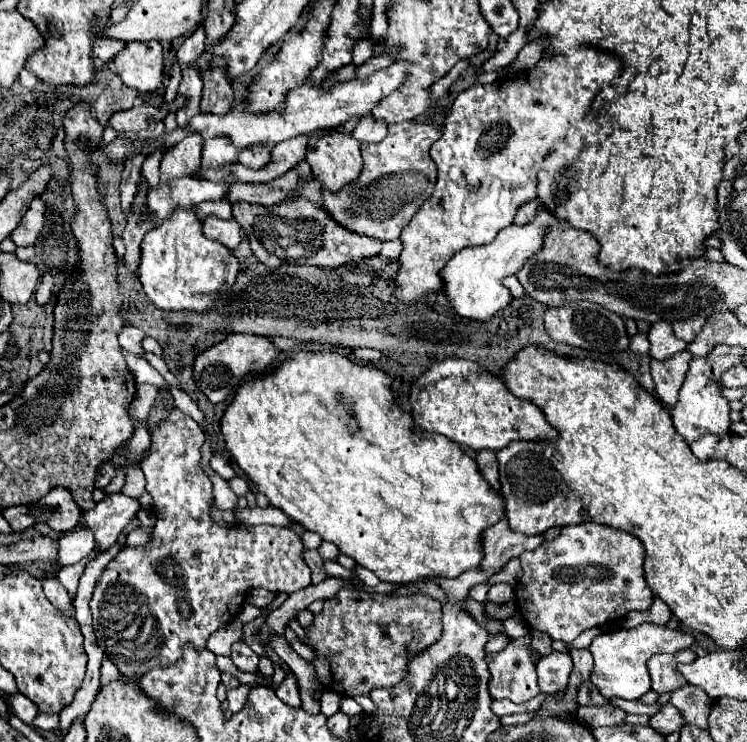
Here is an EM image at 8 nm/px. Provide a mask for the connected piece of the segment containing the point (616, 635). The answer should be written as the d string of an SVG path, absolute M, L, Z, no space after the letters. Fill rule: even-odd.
M644 623L634 629L618 629L598 635L590 643L590 653L594 657L594 669L590 675L590 683L600 691L604 699L640 699L650 691L650 675L648 675L648 659L656 653L676 653L680 649L692 647L694 637L682 631L674 631L660 625Z

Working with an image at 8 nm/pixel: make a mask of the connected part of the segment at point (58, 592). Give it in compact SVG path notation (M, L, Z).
M42 577L42 589L48 595L48 599L54 603L54 607L72 607L72 599L68 595L68 591L62 587L62 583L56 577Z

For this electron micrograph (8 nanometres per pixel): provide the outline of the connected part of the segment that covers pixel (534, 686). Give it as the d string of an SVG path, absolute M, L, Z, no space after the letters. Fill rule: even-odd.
M526 635L522 639L508 643L504 651L488 657L488 669L492 675L488 687L490 687L492 699L510 699L514 703L524 703L540 693L538 683L536 683L536 665L532 665L528 645L530 645L530 637Z

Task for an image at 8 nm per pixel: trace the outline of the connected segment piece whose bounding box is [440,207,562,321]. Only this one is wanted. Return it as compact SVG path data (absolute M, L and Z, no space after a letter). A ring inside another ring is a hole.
M540 207L532 223L524 227L510 225L502 229L492 243L480 247L466 247L464 251L458 251L454 259L450 259L450 263L440 271L442 293L448 297L454 313L458 317L472 319L472 321L488 321L494 313L504 309L512 301L512 295L502 285L502 279L514 275L524 265L524 259L528 259L528 255L540 251L544 241L544 227L548 225L560 227L562 223L556 217L552 217L546 209Z

